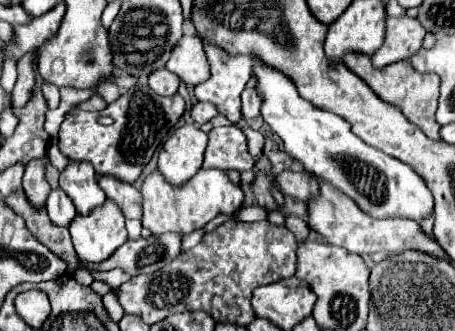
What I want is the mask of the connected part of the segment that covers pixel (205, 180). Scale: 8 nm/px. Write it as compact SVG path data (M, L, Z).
M156 170L144 180L142 196L144 196L142 224L156 236L164 232L190 234L206 226L218 214L230 214L230 216L236 214L244 202L242 188L232 184L222 170L200 170L192 180L188 180L184 188L172 188L164 180L164 176L160 176L160 172Z

